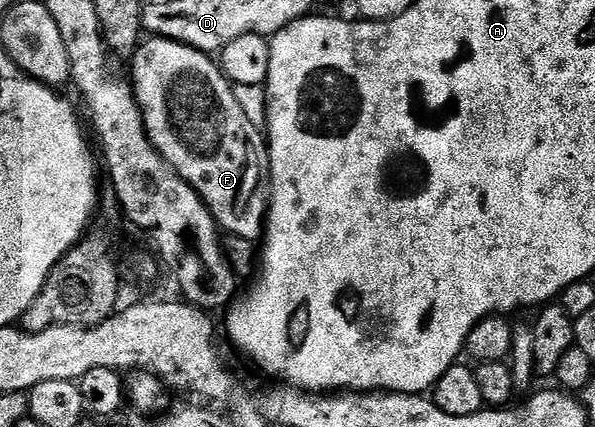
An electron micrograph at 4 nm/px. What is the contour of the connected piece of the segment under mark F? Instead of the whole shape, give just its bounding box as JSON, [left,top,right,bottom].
[130,37,270,239]

